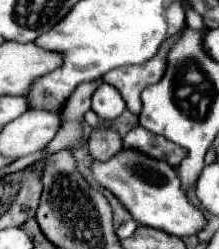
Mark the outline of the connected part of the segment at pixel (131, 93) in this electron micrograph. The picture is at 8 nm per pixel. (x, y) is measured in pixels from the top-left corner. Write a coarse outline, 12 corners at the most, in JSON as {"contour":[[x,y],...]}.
{"contour":[[168,38],[160,54],[144,66],[110,70],[102,80],[120,92],[138,116],[146,86],[164,76],[166,54],[178,38]]}

